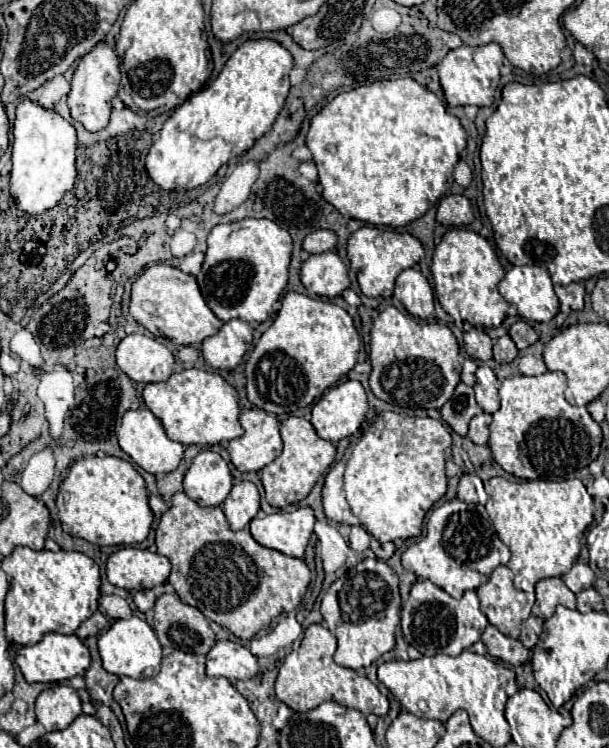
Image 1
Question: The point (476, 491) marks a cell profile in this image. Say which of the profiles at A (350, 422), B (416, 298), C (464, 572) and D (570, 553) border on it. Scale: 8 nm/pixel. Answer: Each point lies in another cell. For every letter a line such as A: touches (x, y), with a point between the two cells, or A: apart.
A: apart
B: apart
C: touches (469, 502)
D: touches (487, 493)

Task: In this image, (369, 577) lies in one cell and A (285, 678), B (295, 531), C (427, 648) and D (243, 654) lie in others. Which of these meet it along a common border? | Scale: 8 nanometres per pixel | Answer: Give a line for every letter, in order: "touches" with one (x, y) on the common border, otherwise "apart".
A: touches (335, 650)
B: apart
C: touches (399, 613)
D: apart

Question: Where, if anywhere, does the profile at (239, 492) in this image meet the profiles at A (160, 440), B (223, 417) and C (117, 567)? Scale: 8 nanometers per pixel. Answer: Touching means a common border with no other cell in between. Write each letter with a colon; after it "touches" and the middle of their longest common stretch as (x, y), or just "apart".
A: apart
B: apart
C: apart

